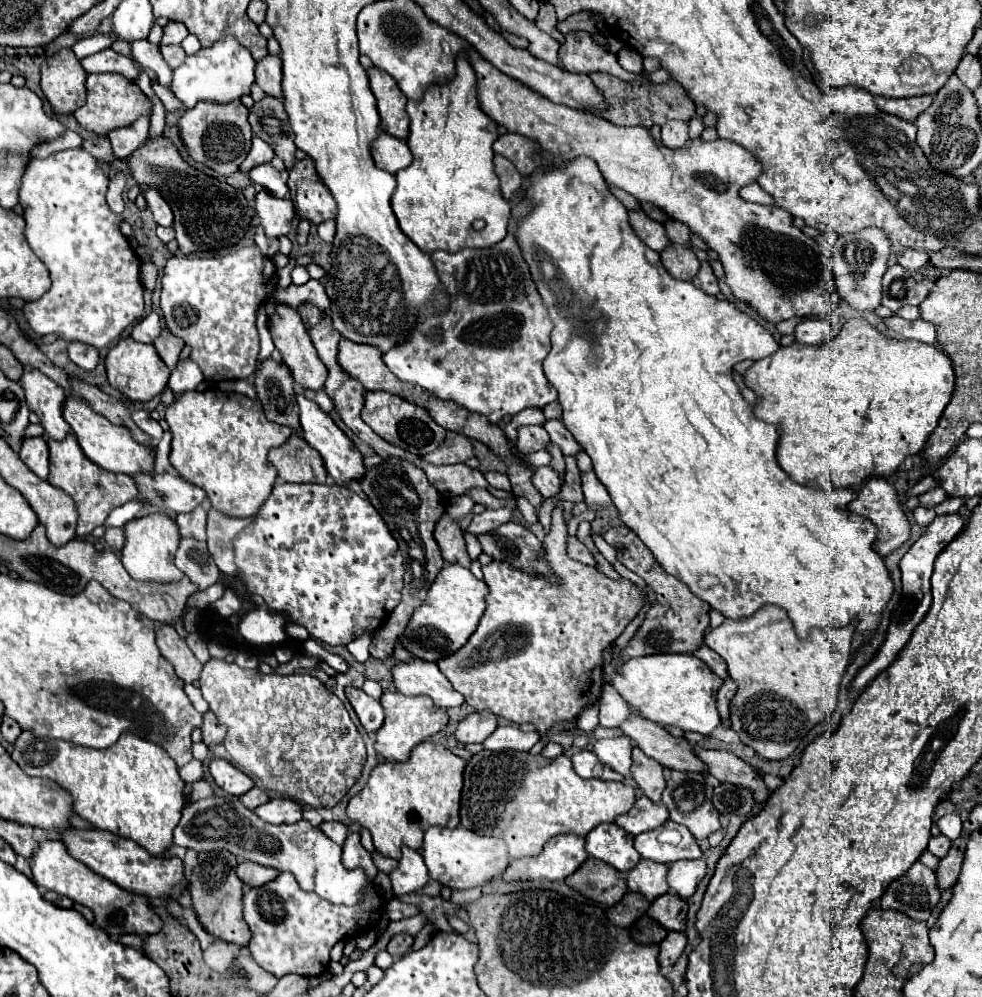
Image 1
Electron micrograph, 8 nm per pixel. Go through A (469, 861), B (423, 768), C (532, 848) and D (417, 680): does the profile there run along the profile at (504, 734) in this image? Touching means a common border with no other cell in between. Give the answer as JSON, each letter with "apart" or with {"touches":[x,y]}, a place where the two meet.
{"A":"apart","B":"apart","C":{"touches":[506,749]},"D":"apart"}

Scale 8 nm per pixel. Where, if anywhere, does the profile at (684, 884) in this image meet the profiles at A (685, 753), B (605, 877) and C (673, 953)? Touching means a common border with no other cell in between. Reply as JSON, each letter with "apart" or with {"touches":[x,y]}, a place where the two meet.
{"A":"apart","B":"apart","C":"apart"}

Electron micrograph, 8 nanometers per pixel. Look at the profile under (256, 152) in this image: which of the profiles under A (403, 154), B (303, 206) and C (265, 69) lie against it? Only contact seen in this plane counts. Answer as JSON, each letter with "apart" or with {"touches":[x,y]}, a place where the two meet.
{"A":"apart","B":"apart","C":"apart"}

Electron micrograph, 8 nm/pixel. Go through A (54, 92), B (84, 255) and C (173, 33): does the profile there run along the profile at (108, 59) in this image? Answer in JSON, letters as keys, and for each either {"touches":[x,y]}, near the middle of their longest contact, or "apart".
{"A":{"touches":[83,68]},"B":"apart","C":"apart"}

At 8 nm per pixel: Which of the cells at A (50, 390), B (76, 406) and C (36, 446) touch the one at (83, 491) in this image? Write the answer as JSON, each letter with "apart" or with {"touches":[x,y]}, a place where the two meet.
{"A":{"touches":[58,440]},"B":{"touches":[94,461]},"C":{"touches":[48,458]}}

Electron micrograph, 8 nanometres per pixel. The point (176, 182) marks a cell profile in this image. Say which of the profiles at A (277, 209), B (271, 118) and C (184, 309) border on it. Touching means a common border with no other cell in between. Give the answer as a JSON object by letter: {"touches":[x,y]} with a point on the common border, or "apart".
{"A":{"touches":[255,213]},"B":"apart","C":{"touches":[208,250]}}

